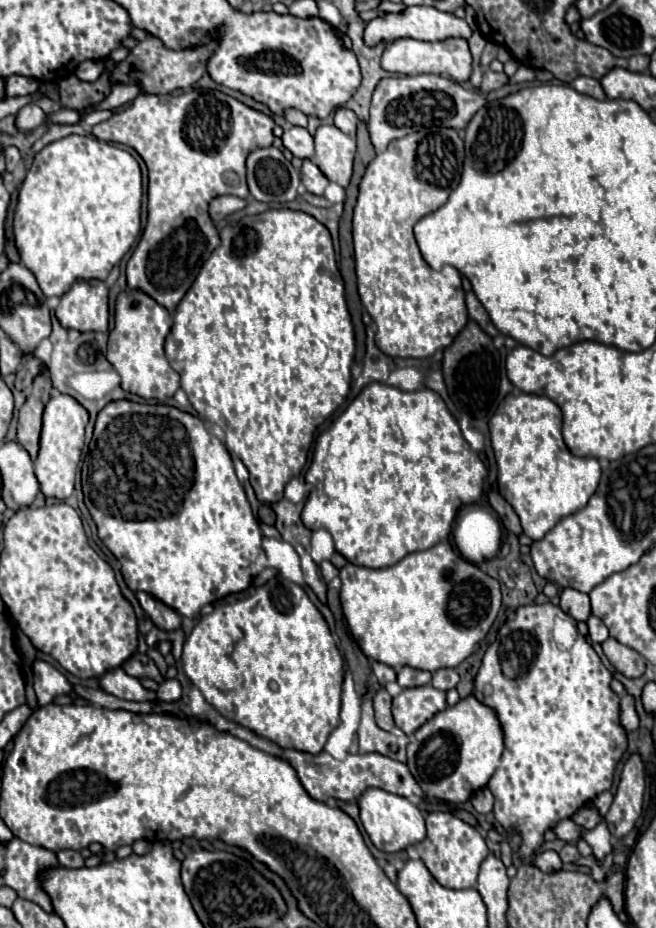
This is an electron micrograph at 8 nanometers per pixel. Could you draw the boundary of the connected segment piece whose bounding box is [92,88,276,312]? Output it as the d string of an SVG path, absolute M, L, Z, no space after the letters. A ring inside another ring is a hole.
M194 88L180 96L174 94L140 94L134 98L130 108L114 112L108 120L92 126L92 136L102 142L118 142L132 146L148 168L148 222L144 234L132 252L126 278L130 288L140 288L152 296L158 304L174 312L176 304L192 286L200 272L200 266L220 244L218 230L208 216L208 204L220 194L232 194L238 198L248 198L246 186L246 156L256 148L272 146L274 142L274 120L272 116L248 108L240 100L220 92Z

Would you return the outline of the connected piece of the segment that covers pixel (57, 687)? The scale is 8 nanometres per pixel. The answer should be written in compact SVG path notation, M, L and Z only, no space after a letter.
M36 660L32 664L34 670L34 690L38 696L38 704L46 706L50 704L56 696L60 694L68 694L72 690L70 682L64 678L64 674L60 674L54 666L50 666L44 660Z

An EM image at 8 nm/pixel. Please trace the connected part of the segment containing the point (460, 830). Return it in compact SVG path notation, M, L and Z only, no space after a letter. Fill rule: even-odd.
M430 812L426 816L426 838L414 848L430 874L446 888L474 888L480 864L488 856L488 846L480 832L450 812Z

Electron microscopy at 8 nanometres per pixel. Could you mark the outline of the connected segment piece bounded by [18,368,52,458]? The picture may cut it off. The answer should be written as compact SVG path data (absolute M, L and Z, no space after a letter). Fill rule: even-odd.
M42 368L42 372L34 378L34 386L30 396L26 398L24 406L20 408L20 420L18 420L18 442L28 450L28 454L34 458L38 452L38 440L42 430L42 412L50 398L50 376L48 370Z

